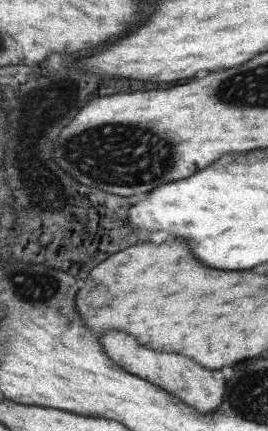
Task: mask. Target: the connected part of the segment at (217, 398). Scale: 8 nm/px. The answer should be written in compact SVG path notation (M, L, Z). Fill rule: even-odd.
M109 331L101 337L101 343L105 345L105 351L109 353L109 357L113 357L113 361L117 361L117 365L121 365L123 369L129 369L129 373L137 373L139 377L145 377L147 381L153 381L153 384L161 386L163 389L169 389L169 392L197 408L199 412L208 414L224 405L227 385L225 385L225 375L221 371L205 369L203 365L195 363L193 359L189 359L185 355L151 351L125 331Z

